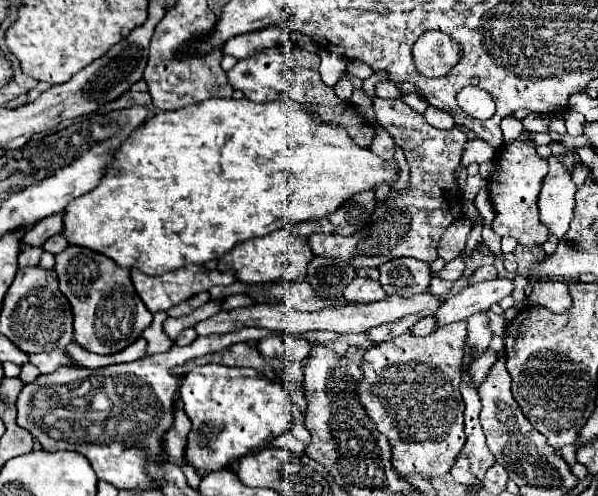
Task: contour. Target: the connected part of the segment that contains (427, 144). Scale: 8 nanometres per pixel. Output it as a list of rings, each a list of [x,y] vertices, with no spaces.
[[[372,99],[372,109],[378,123],[394,137],[394,143],[404,149],[406,163],[410,167],[408,187],[404,191],[390,191],[386,201],[376,201],[376,211],[370,223],[356,235],[310,235],[310,247],[314,255],[340,257],[344,261],[356,261],[358,257],[382,257],[382,263],[396,257],[416,257],[432,263],[438,259],[436,245],[442,229],[462,217],[462,197],[456,183],[456,169],[464,143],[468,141],[460,129],[440,131],[426,123],[424,115],[412,111],[402,99]]]

